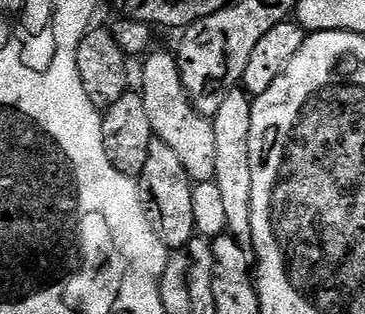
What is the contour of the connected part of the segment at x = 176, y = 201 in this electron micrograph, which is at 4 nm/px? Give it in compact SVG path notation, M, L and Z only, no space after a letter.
M154 141L148 148L148 164L144 164L144 172L140 172L136 179L140 192L140 204L144 208L144 216L148 216L148 224L152 224L152 232L160 236L167 251L178 252L189 247L196 237L194 221L192 220L192 192L188 172L184 172L184 164L172 153L168 144Z

